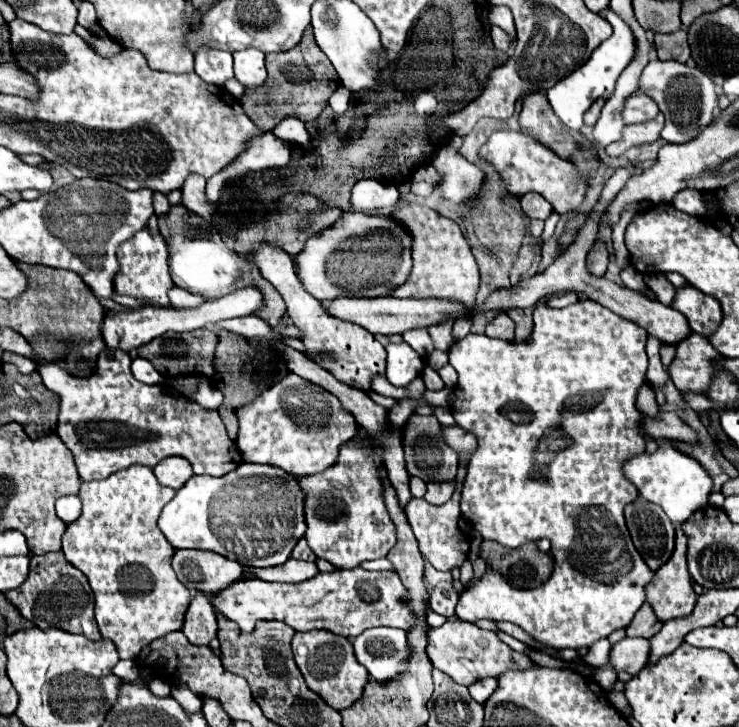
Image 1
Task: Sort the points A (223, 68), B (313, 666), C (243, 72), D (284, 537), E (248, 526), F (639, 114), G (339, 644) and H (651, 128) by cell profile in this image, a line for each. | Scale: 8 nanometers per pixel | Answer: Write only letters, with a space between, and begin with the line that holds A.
A
B G
C
D E
F
H

